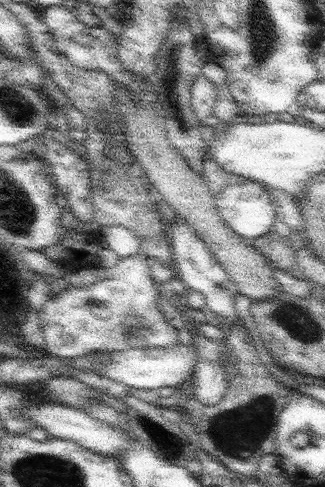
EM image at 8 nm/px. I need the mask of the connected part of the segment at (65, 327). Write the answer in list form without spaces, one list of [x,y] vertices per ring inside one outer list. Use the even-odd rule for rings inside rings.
[[[140,251],[130,257],[123,257],[112,268],[105,269],[106,277],[102,281],[94,282],[86,288],[69,286],[66,290],[56,294],[46,301],[39,311],[45,335],[45,349],[52,355],[61,358],[74,359],[92,352],[102,351],[111,353],[126,348],[168,347],[180,344],[186,337],[174,329],[163,313],[157,307],[159,288],[149,264],[149,255]]]

